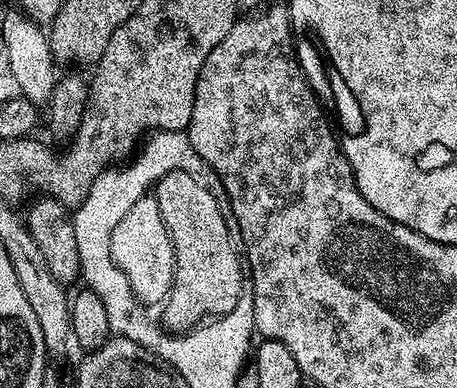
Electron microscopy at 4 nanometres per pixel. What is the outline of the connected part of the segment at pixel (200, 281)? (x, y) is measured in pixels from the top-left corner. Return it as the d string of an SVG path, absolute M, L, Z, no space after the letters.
M186 171L168 172L154 186L154 196L160 207L160 214L167 225L175 251L175 269L172 289L163 304L162 323L169 332L187 332L201 324L206 318L232 313L240 301L244 288L242 275L244 267L237 246L234 247L227 216L210 191L198 184L196 177Z

